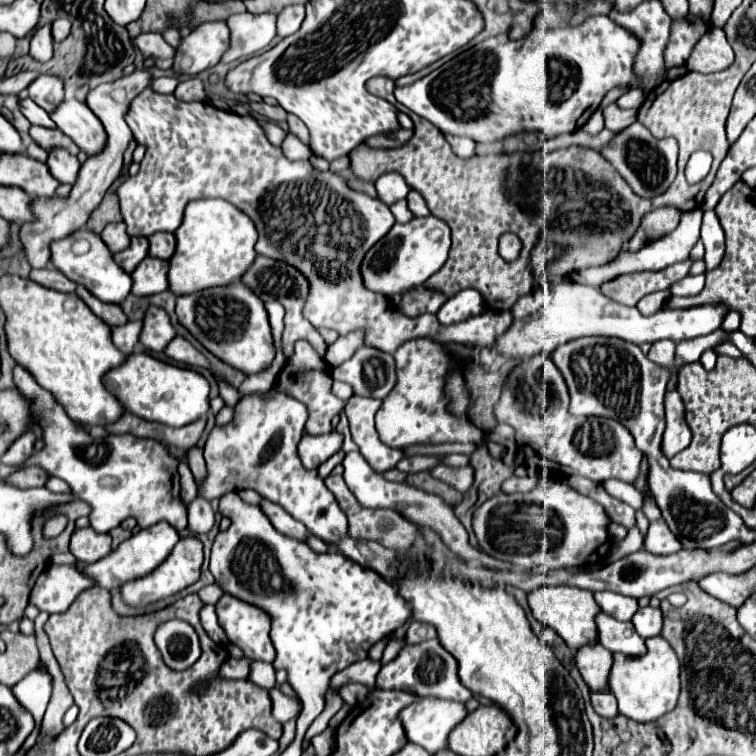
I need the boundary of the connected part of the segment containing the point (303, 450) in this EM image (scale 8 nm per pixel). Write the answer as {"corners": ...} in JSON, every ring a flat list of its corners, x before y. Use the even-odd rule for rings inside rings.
{"corners":[[328,433,322,437,310,437,304,435,298,443,298,457,306,469,318,469,328,457,332,457,342,445,340,433]]}

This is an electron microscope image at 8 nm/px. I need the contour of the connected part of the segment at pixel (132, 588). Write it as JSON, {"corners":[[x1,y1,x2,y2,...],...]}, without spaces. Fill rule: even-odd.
{"corners":[[196,537,180,539,178,545,174,547,174,553,162,565,158,565,158,569,154,569,154,573,146,575,146,577,140,577,140,579,134,579,134,581,130,581,130,583,120,587,122,601,126,605,130,605,130,607,140,607,142,609,142,607,146,607,150,603,156,603,160,599,172,597,178,591,182,591,188,585,198,581,200,567,202,567,202,543]]}

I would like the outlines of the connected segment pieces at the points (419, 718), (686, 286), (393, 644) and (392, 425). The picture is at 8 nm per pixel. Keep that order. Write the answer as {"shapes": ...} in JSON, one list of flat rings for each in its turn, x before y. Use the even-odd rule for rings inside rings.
{"shapes":[[[424,697,418,705,402,709,402,725,408,741,424,747,430,755,448,747,448,733,468,715,464,705]],[[705,274,688,275,684,277,682,281,674,283,670,287,670,293,672,295,678,295,678,297,688,297,688,295,696,295,698,291,702,291,705,286]],[[398,639,398,641,390,641,388,645,386,645,386,649,384,649,384,655,382,655,382,665,386,665,386,663,390,663,396,655,398,655,398,651,404,647,404,639]],[[412,339,406,341,394,353,398,365,398,385,384,399,382,407,376,413,376,429,380,439,390,447,408,447,414,443,468,443,487,442,487,432,448,413,446,397,444,397,444,379,454,363,452,357,446,355,440,343,432,339]]]}

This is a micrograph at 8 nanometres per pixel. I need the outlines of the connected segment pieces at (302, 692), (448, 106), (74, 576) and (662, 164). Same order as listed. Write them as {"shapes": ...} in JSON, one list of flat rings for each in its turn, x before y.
{"shapes":[[[226,493,226,495,220,497,220,513,226,515,226,517,230,517,230,519,232,519,232,525,230,525,226,531,218,533,218,537,214,539,214,545,212,545,212,559,210,559,210,571,212,571,214,579,216,579,216,585,218,585,224,593,228,591,228,593,234,595,236,599,242,599,242,601,246,601,246,603,250,603,250,605,260,607,260,609,266,611,266,613,270,615,270,619,272,619,272,631,270,631,270,637,272,637,272,643,274,643,274,647,276,647,274,667,276,667,276,671,286,669,286,673,288,673,288,683,292,685,292,689,294,689,294,691,298,693,298,697,302,699,302,713,300,713,300,717,298,717,298,729,296,729,296,739,294,739,294,747,296,747,296,751,298,751,298,745,302,743,302,737,304,737,304,733,306,733,306,729,308,729,306,723,310,723,312,719,316,719,316,717,320,715,320,711,324,709,324,695,326,695,326,691,328,691,330,677,332,677,334,673,346,669,348,665,366,659,370,647,372,647,374,643,378,643,380,639,384,639,388,633,400,629,400,627,412,617,412,611,410,611,408,603,400,597,398,589,394,589,394,585,390,585,382,575,374,573,374,571,368,569,368,567,358,565,356,561,350,561,348,557,340,555,338,551,318,555,318,553,314,553,306,543,300,543,300,541,294,541,294,539,282,535,280,531,274,529,274,525,270,523,270,519,266,517,266,513,264,513,258,505,250,505,250,503,242,501,238,493]],[[590,17,578,27,534,27,526,39,518,41,512,41,506,35,490,37,462,51,412,85,396,87,394,95,398,103,434,123,444,135,470,137,476,143,494,143,524,131,540,131,546,137,558,137,562,133,578,131,590,119,588,113,600,107,610,89,620,85,638,85,632,73,636,53,638,39,630,31,624,31,608,17]],[[50,565,36,581,30,603,40,611,62,613,66,611,82,589,92,587,76,565]],[[632,123,622,129,618,137,602,149,602,155,612,163,612,167,626,179,632,191,644,199,654,199,658,193,664,193,676,177,676,161,678,161,678,143,676,139,656,139,642,123]]]}

